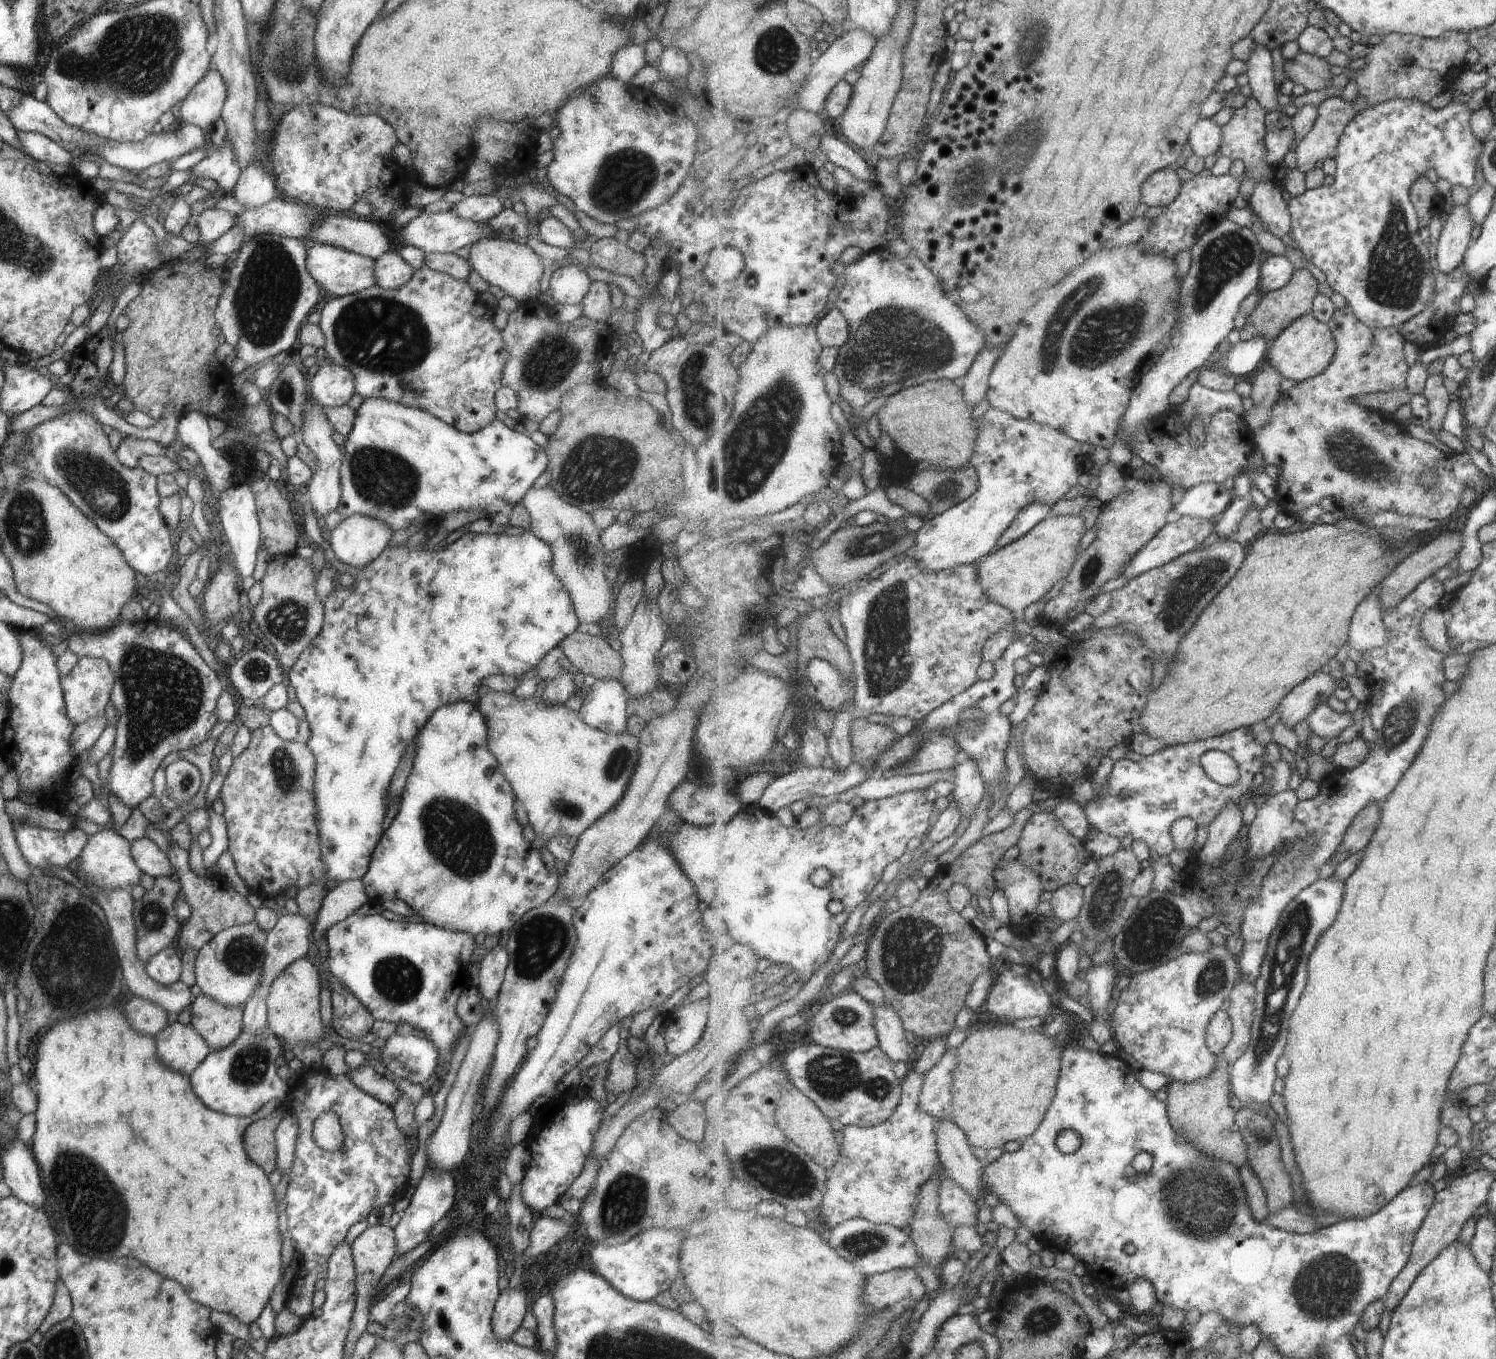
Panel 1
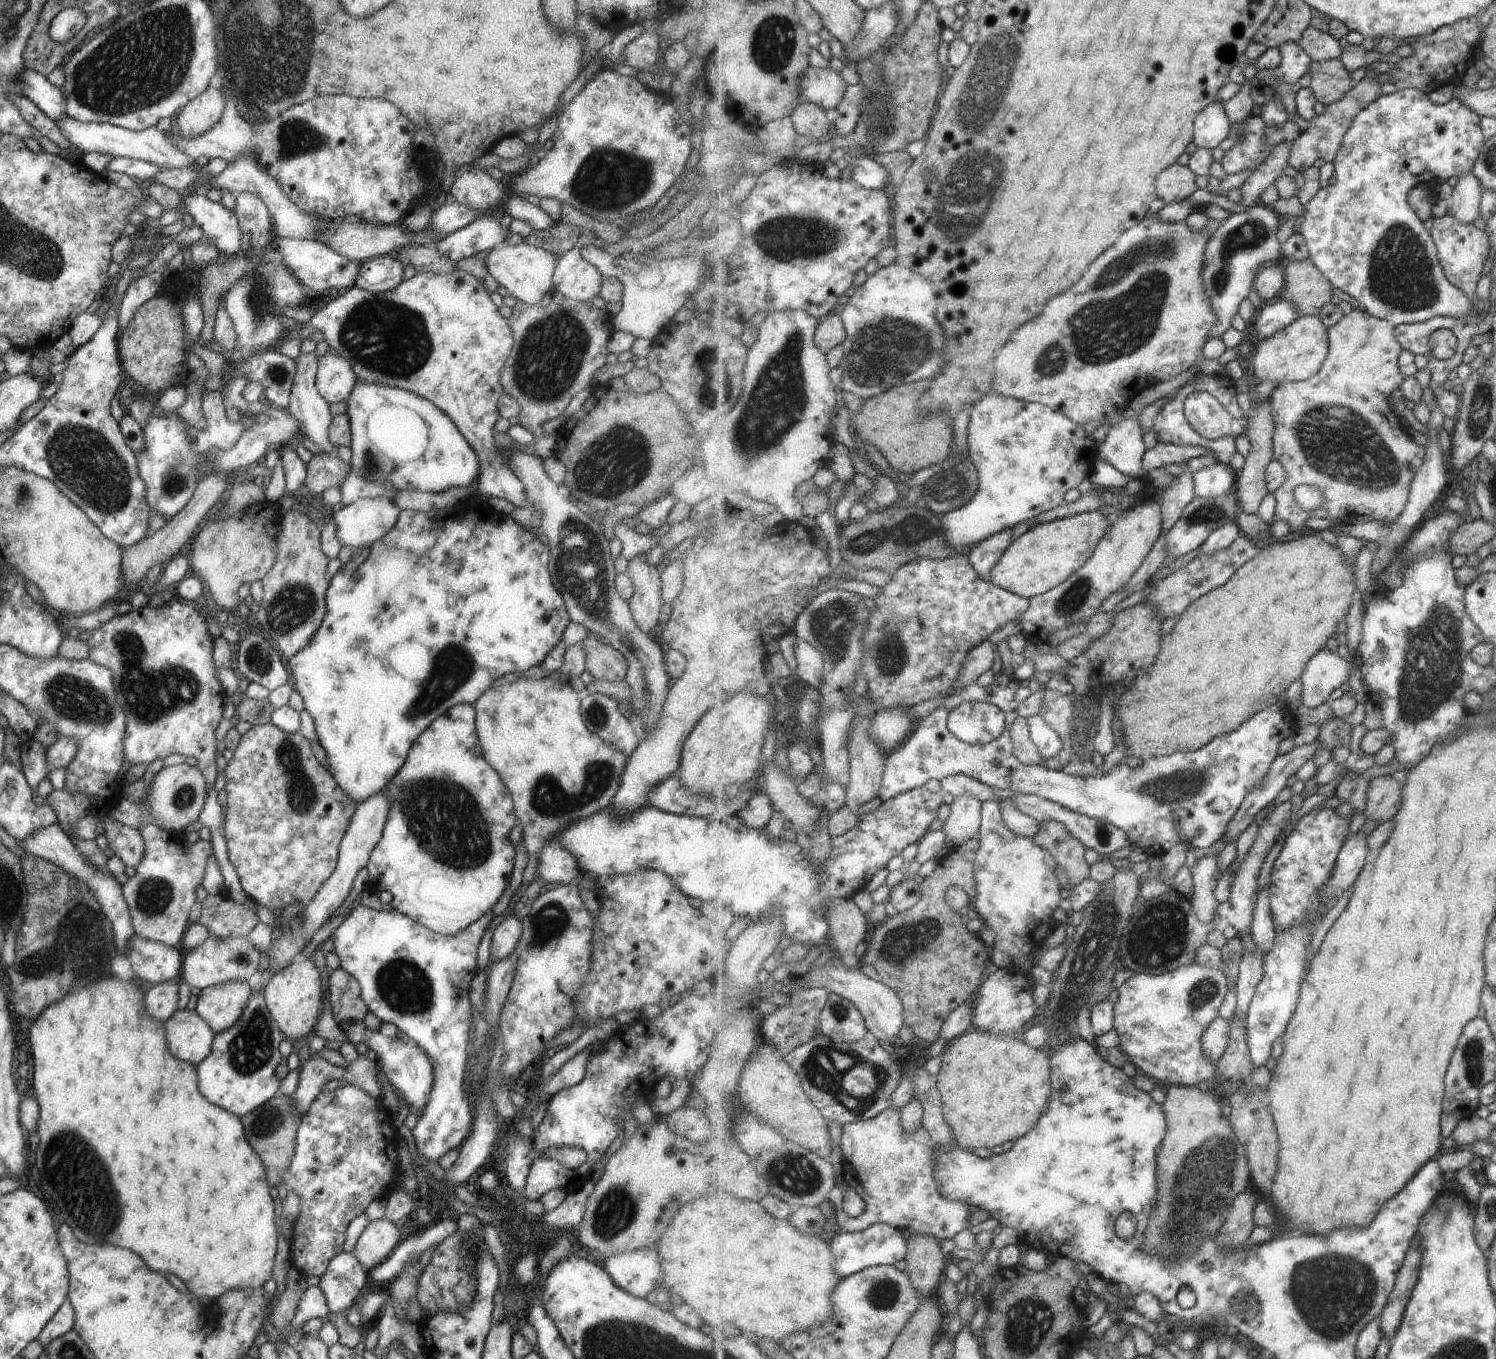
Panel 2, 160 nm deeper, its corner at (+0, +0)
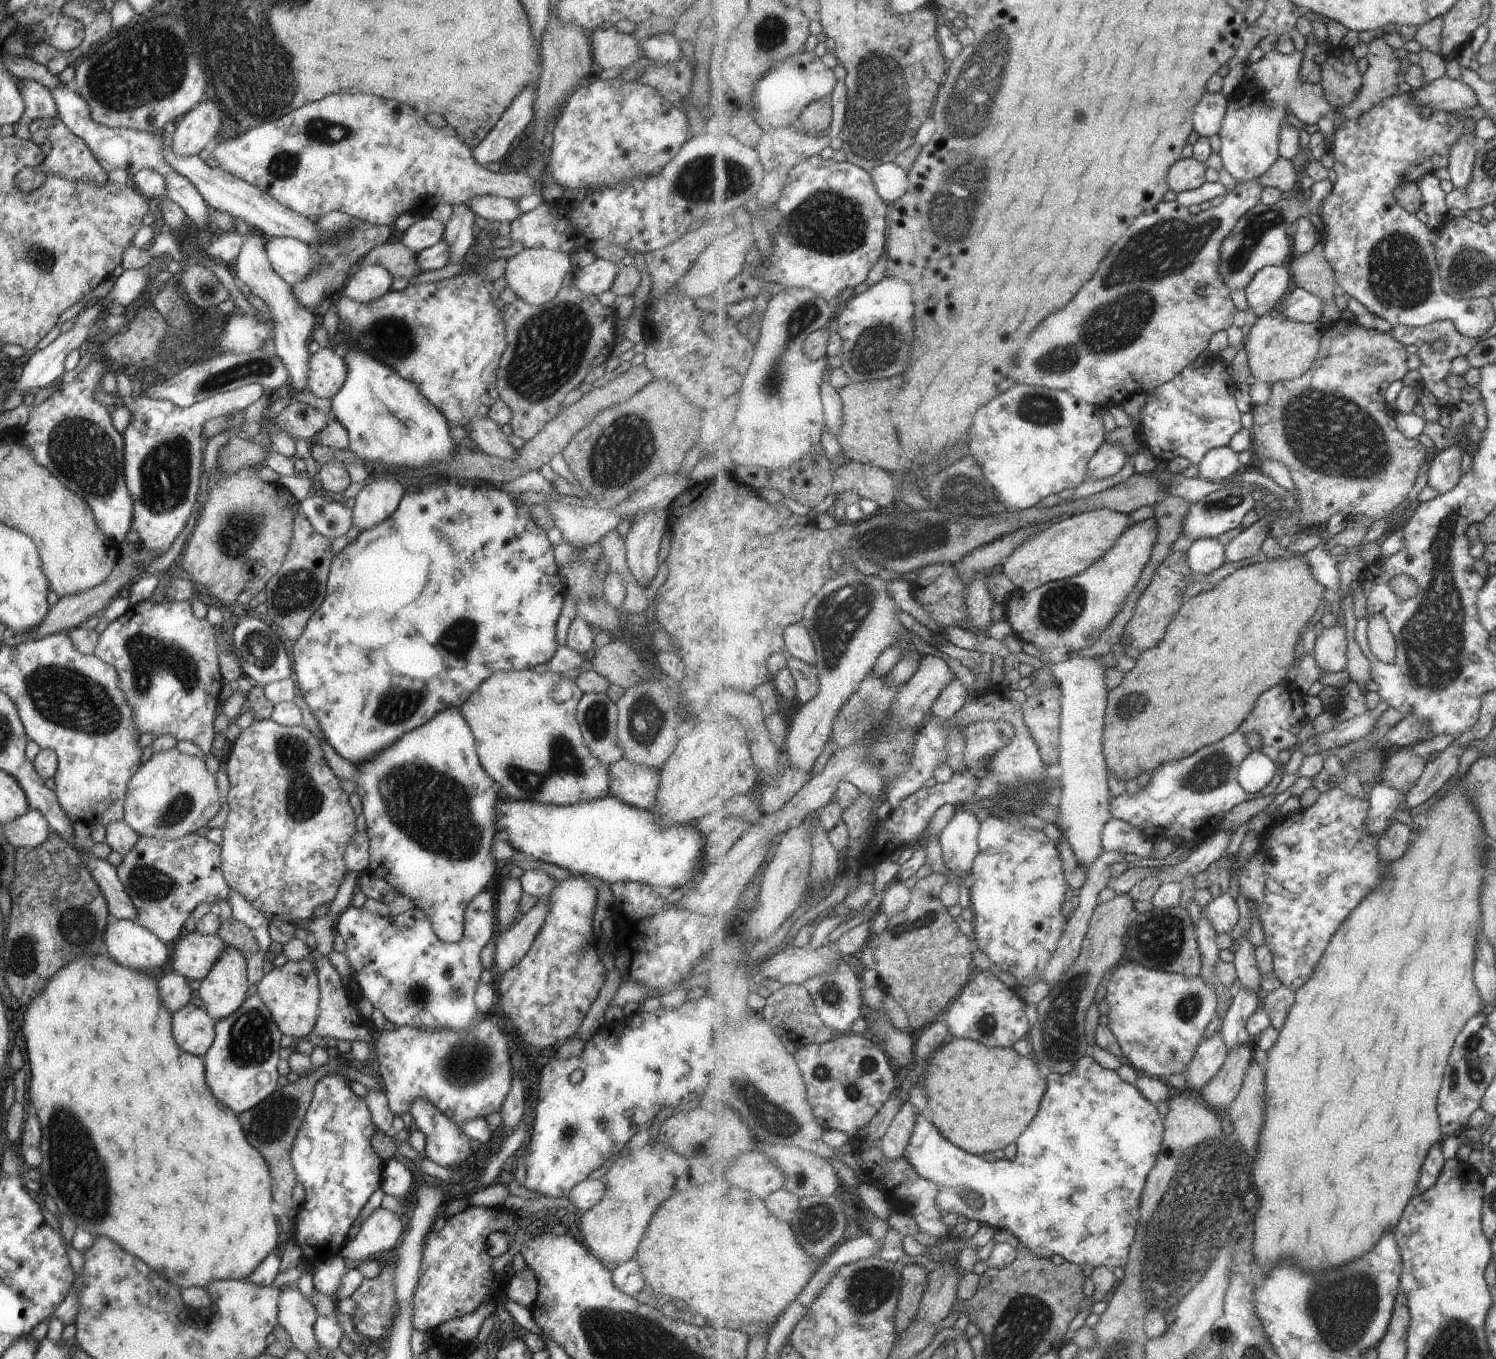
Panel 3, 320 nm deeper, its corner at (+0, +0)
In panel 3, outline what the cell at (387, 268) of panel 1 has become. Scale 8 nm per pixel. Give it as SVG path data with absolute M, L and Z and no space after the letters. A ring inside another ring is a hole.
M367 264L360 266L348 279L341 294L357 302L370 302L390 291L393 276L383 266Z

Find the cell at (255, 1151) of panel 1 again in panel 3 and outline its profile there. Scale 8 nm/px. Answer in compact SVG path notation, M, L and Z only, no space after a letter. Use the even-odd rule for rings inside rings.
M331 1055L325 1064L315 1068L311 1074L307 1074L307 1076L295 1080L295 1082L286 1083L284 1086L277 1087L256 1106L236 1114L243 1134L247 1138L247 1142L265 1160L271 1177L270 1192L273 1197L274 1207L280 1207L281 1211L290 1205L291 1191L296 1184L290 1160L291 1148L310 1104L313 1086L325 1074L339 1074L347 1080L359 1083L369 1090L381 1089L380 1082L376 1081L368 1072L360 1073L354 1067L347 1066L346 1063Z

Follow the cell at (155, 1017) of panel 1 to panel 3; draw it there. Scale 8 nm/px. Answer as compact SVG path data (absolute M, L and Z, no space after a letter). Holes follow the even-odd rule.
M168 972L160 978L157 983L157 996L163 1002L163 1006L175 1013L181 1006L189 1003L191 998L191 988L189 981L173 972Z

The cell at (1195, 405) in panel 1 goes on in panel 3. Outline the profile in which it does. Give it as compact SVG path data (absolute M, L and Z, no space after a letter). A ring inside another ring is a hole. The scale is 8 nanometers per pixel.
M1197 361L1187 366L1173 381L1157 388L1142 408L1140 424L1147 448L1156 461L1168 463L1177 457L1184 457L1190 463L1199 465L1214 449L1229 446L1233 436L1242 428L1242 414L1235 402L1238 383L1228 374L1228 368L1215 362L1207 364ZM1212 412L1213 424L1207 424L1203 416Z

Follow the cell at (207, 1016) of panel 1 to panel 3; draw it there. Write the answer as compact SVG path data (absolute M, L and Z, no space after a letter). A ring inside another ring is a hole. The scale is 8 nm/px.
M227 946L209 974L201 979L197 995L203 1002L203 1010L215 1022L232 1014L247 998L250 985L246 960L246 956Z

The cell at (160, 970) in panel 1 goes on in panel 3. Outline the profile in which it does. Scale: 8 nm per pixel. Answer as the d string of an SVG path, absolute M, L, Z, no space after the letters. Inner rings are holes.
M110 918L103 941L103 947L119 966L135 972L160 968L170 954L163 942L128 919Z

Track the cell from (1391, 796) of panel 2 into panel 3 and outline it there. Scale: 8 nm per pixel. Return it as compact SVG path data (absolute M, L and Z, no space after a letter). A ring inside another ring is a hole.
M1394 750L1383 768L1382 783L1408 793L1420 781L1426 768L1425 760L1411 750Z

